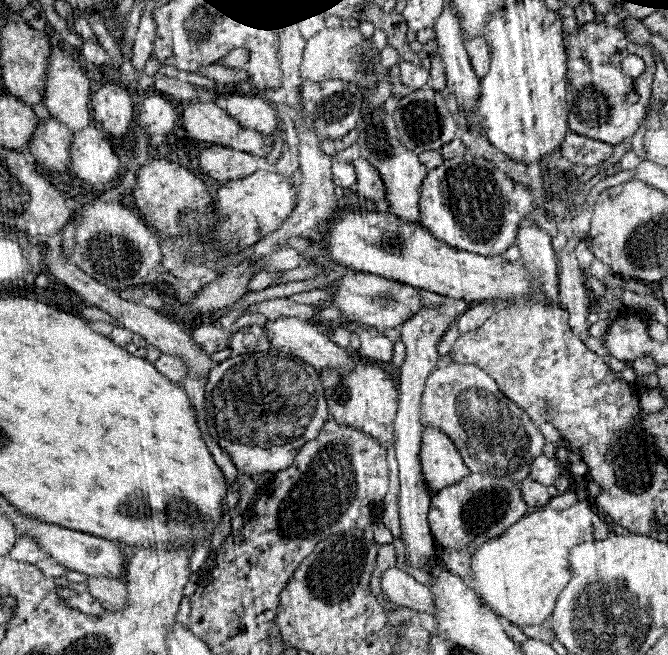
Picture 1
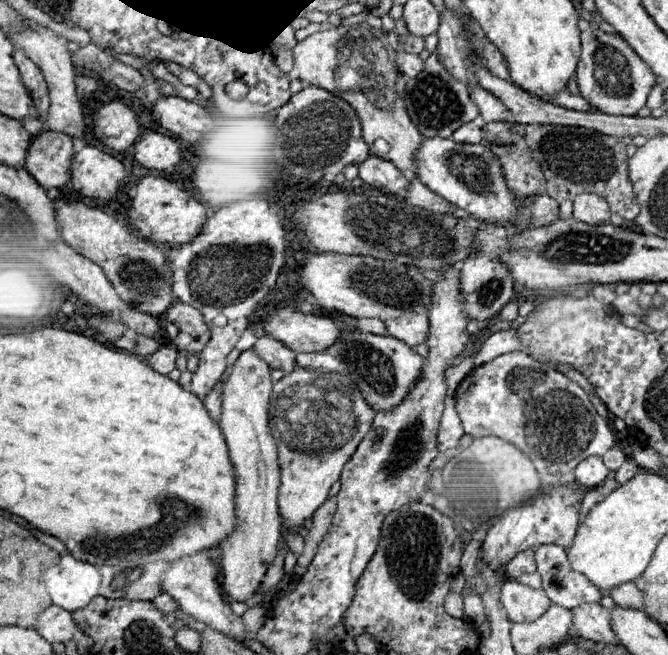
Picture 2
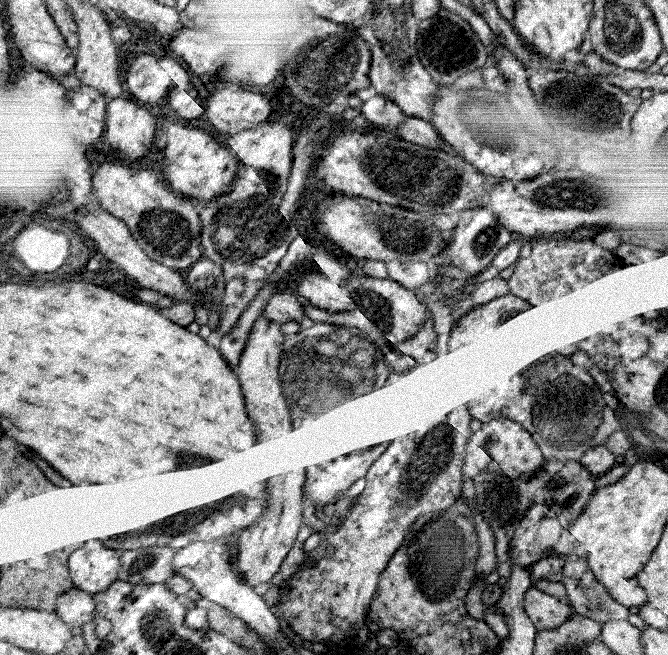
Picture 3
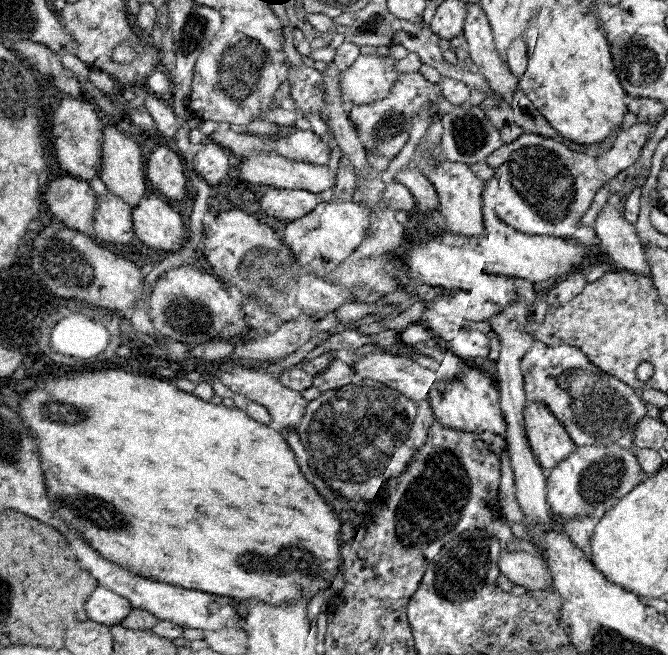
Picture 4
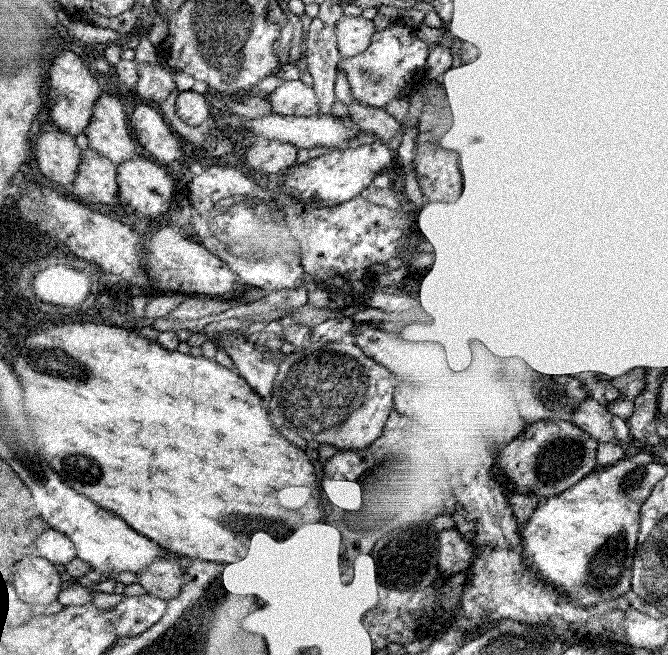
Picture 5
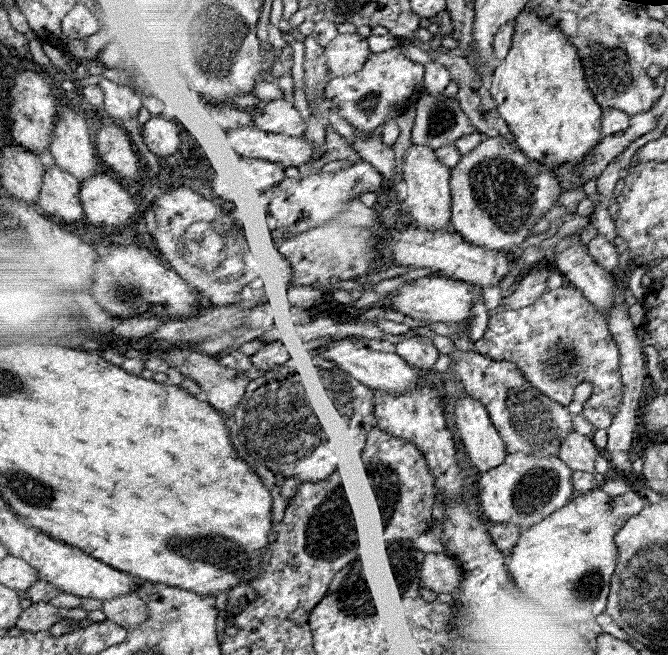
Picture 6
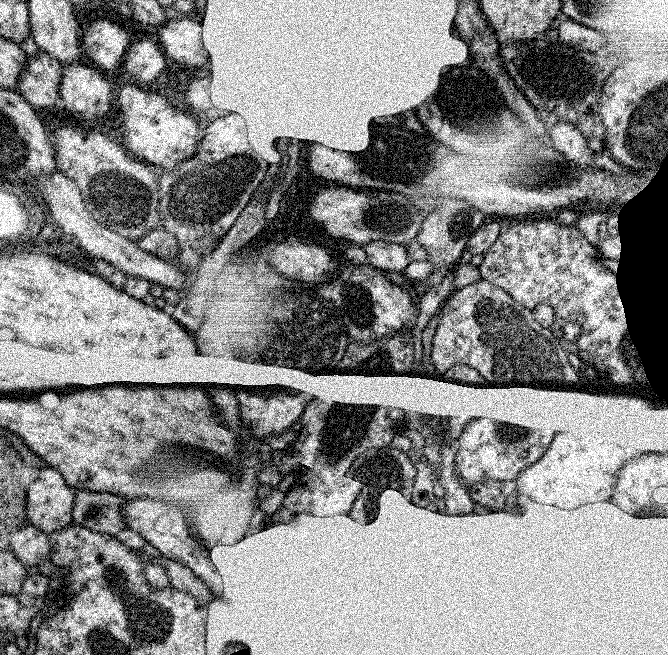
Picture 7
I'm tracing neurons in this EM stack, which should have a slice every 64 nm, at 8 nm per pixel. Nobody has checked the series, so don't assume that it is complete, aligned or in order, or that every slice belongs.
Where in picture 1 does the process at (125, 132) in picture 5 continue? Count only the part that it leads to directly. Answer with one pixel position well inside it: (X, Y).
(69, 93)

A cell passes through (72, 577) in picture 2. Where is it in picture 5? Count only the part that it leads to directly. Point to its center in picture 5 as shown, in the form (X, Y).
(54, 546)

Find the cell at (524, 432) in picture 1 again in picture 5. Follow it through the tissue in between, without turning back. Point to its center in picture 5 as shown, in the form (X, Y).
(544, 393)

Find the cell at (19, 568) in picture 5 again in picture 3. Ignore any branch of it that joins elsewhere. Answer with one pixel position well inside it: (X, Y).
(76, 607)

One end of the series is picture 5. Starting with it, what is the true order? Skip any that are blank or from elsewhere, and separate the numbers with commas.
5, 6, 4, 1, 7, 3, 2

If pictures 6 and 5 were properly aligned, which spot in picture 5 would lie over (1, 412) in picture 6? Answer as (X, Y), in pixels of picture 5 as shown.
(43, 387)

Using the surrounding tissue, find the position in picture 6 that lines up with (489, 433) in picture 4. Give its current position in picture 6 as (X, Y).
(428, 438)

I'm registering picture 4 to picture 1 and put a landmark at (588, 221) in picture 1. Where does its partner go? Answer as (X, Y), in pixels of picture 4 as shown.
(658, 182)

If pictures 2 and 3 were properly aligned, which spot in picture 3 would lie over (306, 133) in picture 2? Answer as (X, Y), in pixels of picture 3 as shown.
(311, 62)

